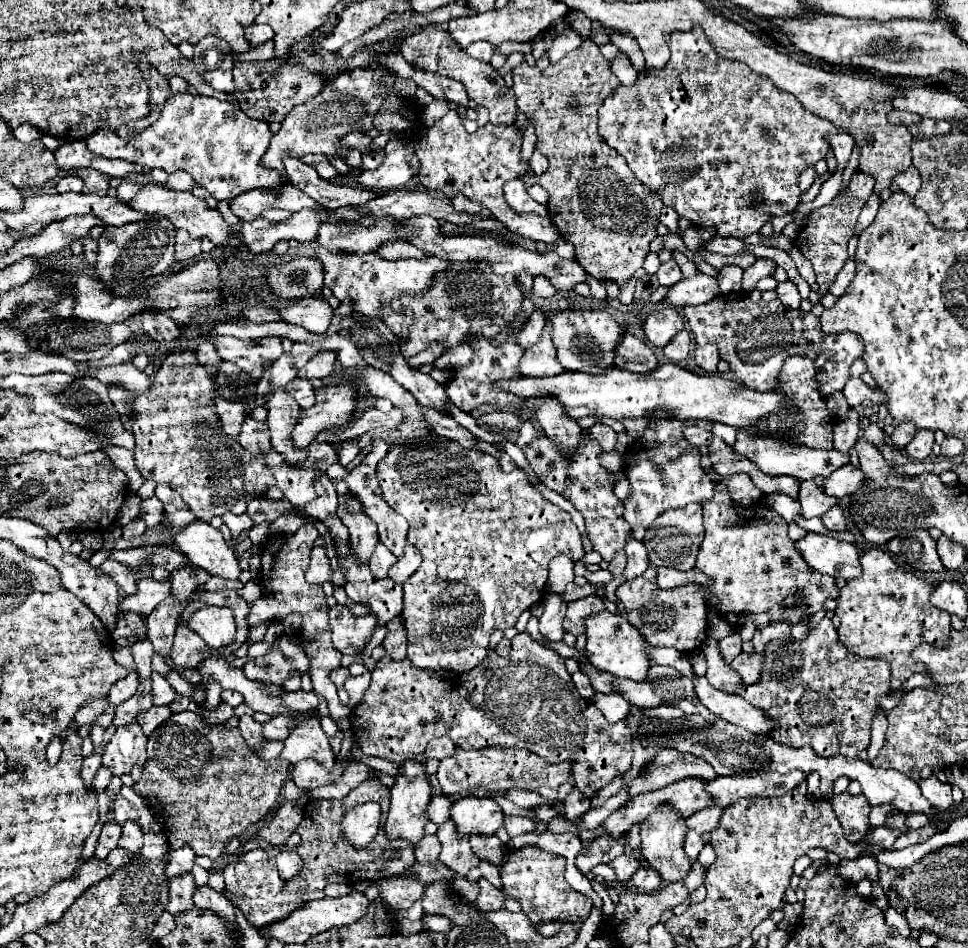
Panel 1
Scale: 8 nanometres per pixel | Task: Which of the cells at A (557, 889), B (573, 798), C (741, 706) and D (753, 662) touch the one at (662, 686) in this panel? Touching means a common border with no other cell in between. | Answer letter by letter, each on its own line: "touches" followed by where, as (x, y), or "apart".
A: apart
B: apart
C: touches (701, 703)
D: apart

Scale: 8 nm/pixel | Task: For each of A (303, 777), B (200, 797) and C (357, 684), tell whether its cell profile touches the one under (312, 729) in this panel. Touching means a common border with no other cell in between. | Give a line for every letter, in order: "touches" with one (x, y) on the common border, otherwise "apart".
A: touches (317, 764)
B: touches (287, 760)
C: apart

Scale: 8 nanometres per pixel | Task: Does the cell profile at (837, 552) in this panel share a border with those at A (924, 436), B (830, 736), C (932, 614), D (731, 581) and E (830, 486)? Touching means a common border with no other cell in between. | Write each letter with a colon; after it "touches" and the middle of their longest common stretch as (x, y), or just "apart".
A: apart
B: apart
C: touches (860, 567)
D: touches (808, 564)
E: apart

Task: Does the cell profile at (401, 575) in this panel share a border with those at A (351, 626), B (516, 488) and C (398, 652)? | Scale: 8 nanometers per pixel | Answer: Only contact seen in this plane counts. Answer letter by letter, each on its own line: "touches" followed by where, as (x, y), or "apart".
A: apart
B: touches (420, 562)
C: apart

